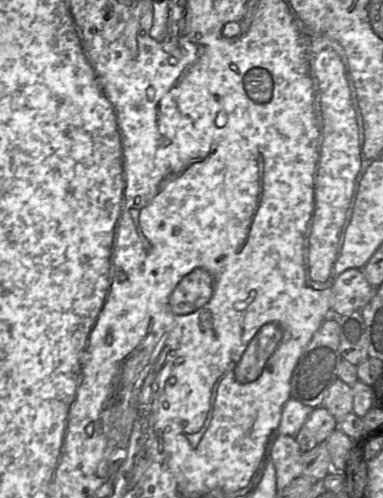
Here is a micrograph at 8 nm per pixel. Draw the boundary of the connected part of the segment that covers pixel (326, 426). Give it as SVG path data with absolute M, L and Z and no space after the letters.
M323 406L314 408L295 436L302 452L312 450L337 429L337 420Z

